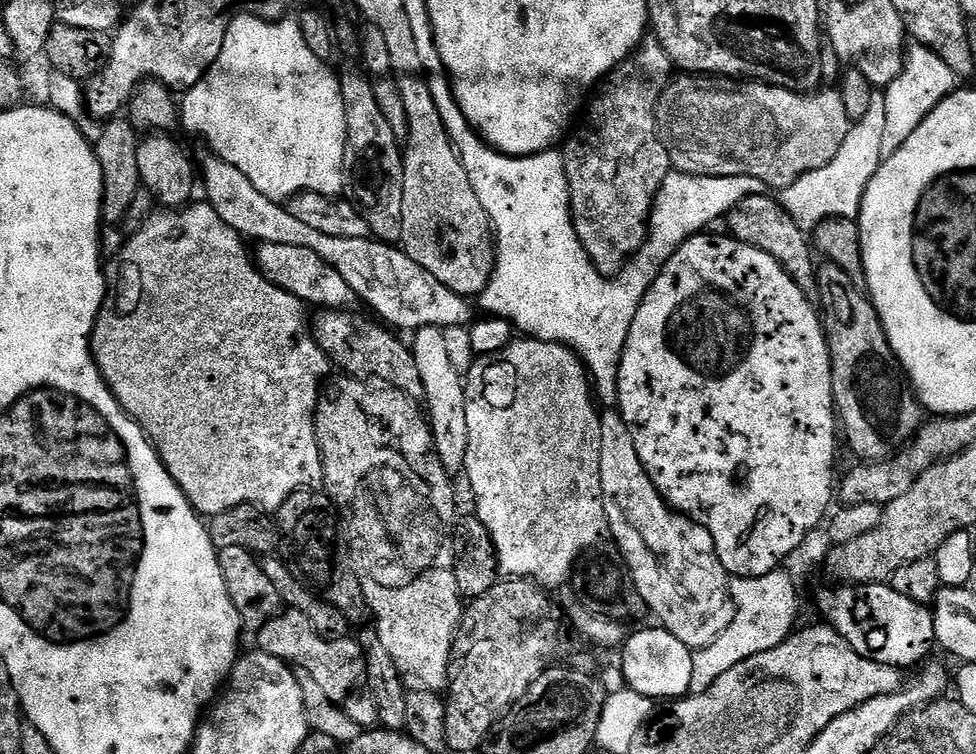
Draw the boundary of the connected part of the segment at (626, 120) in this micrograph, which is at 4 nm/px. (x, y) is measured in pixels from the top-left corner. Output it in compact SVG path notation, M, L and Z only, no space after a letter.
M659 42L641 44L631 56L627 56L614 71L604 77L598 88L600 93L591 97L583 113L584 121L583 116L579 121L580 129L578 124L563 145L564 173L568 175L568 189L572 194L572 221L576 223L576 232L584 243L584 249L596 267L605 274L619 273L616 271L623 264L627 265L644 245L652 223L656 196L662 190L662 182L666 182L668 173L673 171L672 155L664 143L660 122L656 118L662 94L668 89L673 76L674 65L663 45Z

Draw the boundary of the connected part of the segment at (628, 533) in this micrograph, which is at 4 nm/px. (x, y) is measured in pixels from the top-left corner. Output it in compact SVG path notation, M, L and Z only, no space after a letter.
M619 411L604 412L602 426L602 482L604 499L608 505L608 523L615 543L624 554L625 560L636 582L640 597L647 611L657 616L659 623L672 632L691 650L710 646L734 622L735 607L729 606L732 580L716 553L716 543L712 535L695 520L679 513L656 489L652 475L644 468L642 458L636 449L636 439L632 436L629 421Z

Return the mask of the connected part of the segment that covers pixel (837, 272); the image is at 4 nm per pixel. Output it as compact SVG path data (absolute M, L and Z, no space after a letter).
M828 262L819 269L818 284L832 301L826 312L826 331L828 349L832 354L832 385L836 399L836 411L842 432L848 435L848 444L860 455L864 462L875 462L889 459L901 451L915 437L922 427L926 416L917 393L914 391L905 372L903 364L892 349L884 323L876 312L872 297L863 287L856 285L857 277L837 264Z

